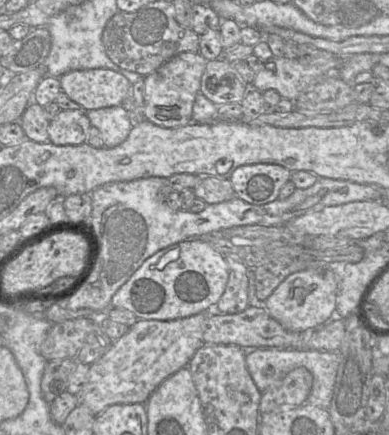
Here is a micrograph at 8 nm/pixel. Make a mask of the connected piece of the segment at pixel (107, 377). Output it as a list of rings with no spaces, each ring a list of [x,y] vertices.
[[[210,311],[171,321],[138,320],[112,347],[90,365],[88,382],[76,394],[79,405],[98,416],[114,404],[144,403],[157,387],[186,367],[204,344],[204,324]]]

